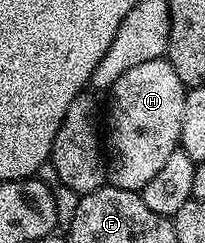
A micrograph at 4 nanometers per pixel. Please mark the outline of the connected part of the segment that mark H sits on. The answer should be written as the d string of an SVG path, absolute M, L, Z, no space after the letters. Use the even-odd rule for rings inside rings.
M163 57L137 63L116 79L109 90L111 114L105 117L105 145L109 150L105 164L110 184L142 191L145 183L169 163L169 155L179 148L187 90L170 61Z

